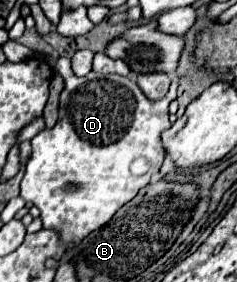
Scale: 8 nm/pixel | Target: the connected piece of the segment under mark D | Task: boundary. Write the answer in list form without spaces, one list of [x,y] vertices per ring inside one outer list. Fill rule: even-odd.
[[[61,57],[57,61],[57,71],[65,81],[59,99],[59,121],[53,129],[45,129],[31,139],[33,153],[27,163],[25,177],[21,181],[21,197],[27,203],[33,203],[41,211],[41,221],[45,229],[59,233],[63,243],[79,243],[89,233],[103,227],[111,217],[131,201],[139,189],[151,183],[153,175],[159,173],[165,159],[165,149],[161,145],[161,133],[171,127],[169,121],[169,103],[177,98],[178,78],[174,77],[167,97],[159,101],[149,101],[137,83],[121,75],[101,75],[87,73],[77,77],[71,69],[71,59]],[[133,163],[143,163],[143,169],[137,171]],[[67,183],[77,185],[77,189],[65,189]]]

